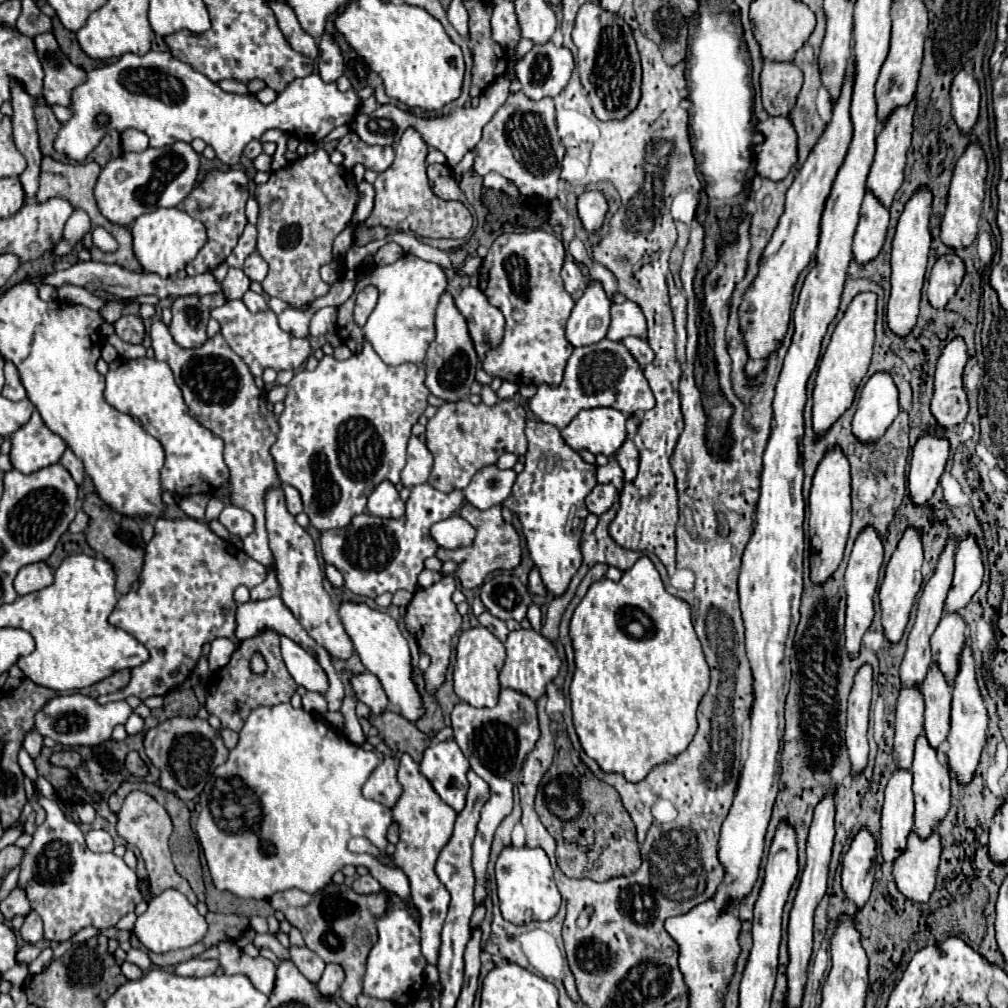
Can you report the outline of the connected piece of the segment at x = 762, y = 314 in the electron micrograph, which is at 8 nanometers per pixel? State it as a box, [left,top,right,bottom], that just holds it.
[740,63,856,377]

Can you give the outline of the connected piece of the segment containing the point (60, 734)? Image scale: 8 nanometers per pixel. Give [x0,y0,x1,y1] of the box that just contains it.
[36,693,132,745]

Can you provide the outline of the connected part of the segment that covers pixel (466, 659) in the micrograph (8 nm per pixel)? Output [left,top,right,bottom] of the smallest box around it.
[454,627,504,707]

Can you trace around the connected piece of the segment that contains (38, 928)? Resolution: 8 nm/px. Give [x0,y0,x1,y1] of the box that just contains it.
[20,911,44,943]

